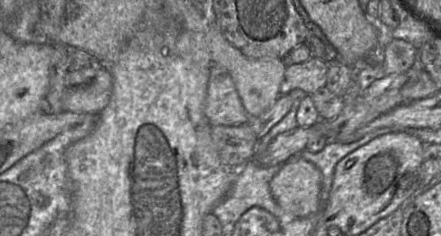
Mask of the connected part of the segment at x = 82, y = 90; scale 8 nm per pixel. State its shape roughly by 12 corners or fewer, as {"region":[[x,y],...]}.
{"region":[[110,71],[67,89],[63,112],[99,114],[109,103]]}

